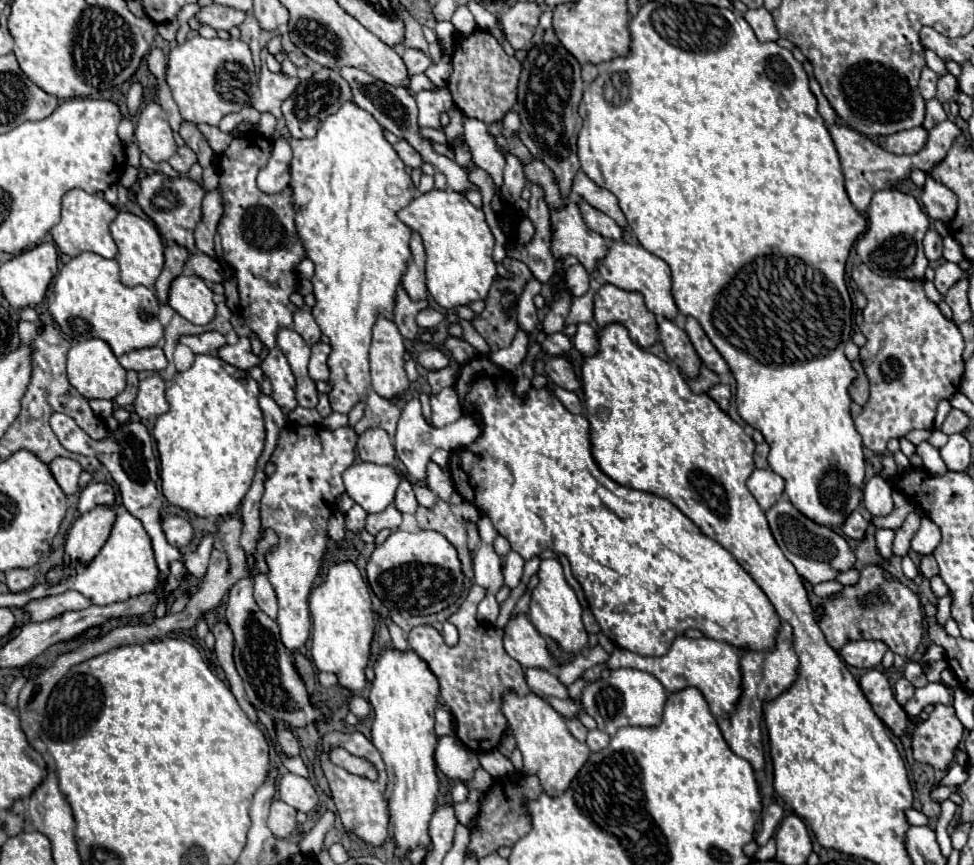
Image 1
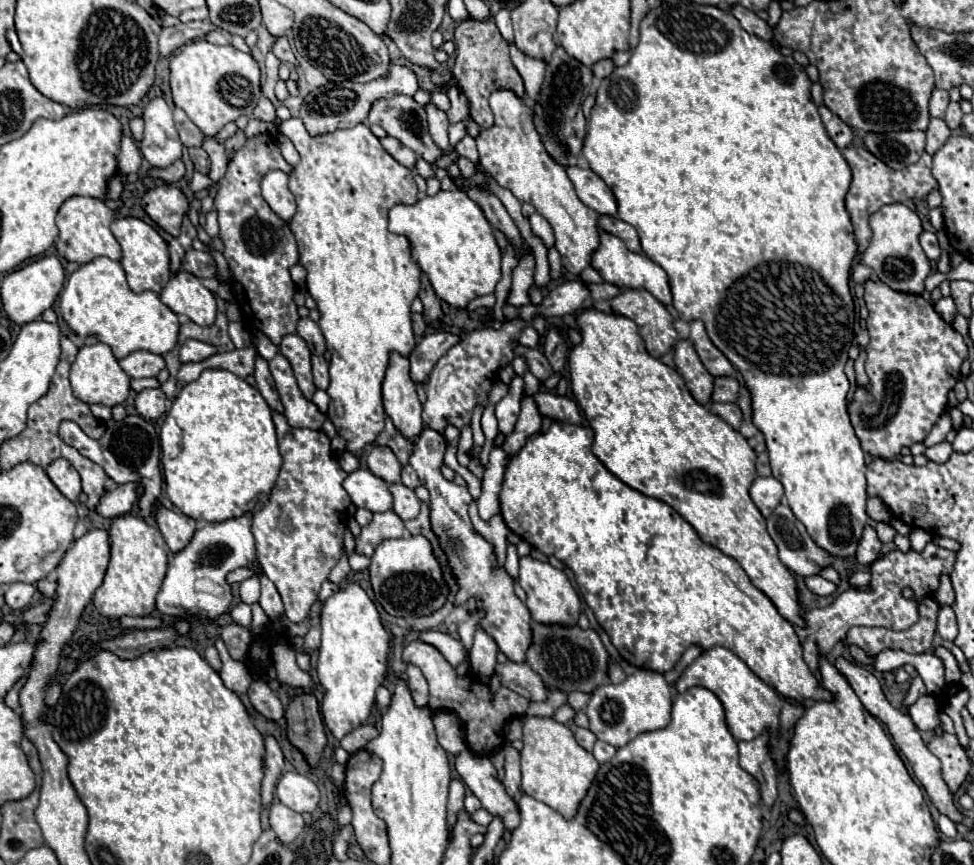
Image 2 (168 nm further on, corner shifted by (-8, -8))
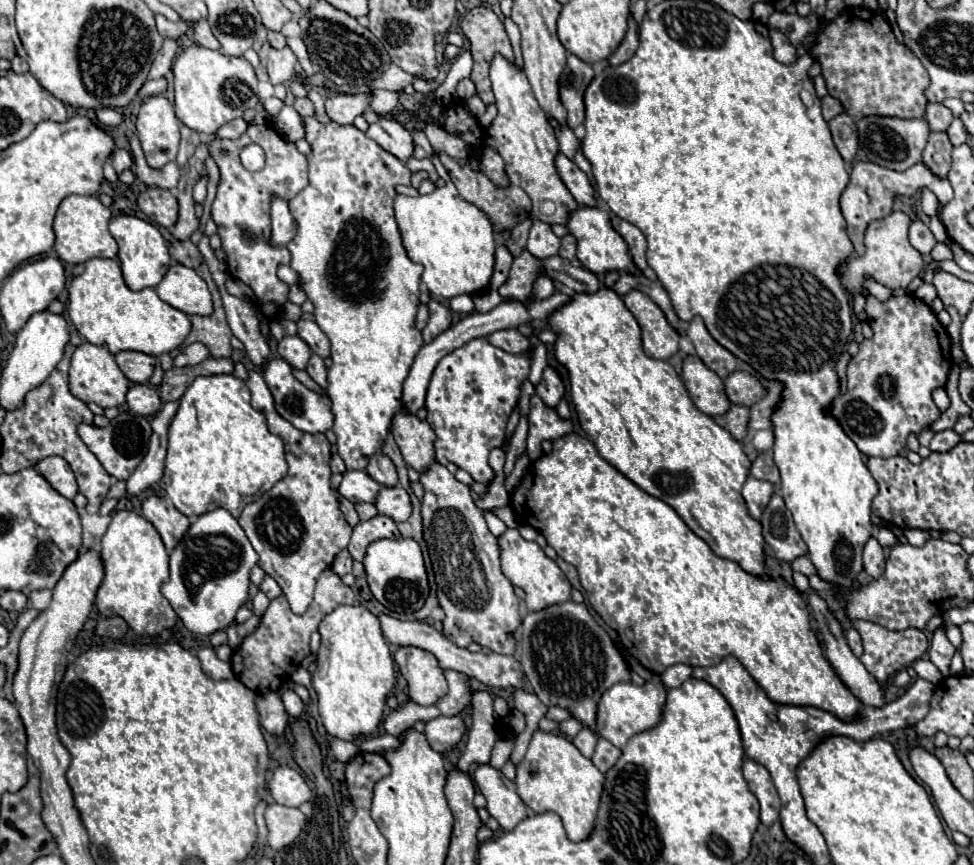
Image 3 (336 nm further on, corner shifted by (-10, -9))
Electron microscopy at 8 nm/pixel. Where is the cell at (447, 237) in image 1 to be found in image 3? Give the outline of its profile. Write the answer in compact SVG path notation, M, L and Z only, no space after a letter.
M450 180L446 186L424 196L410 198L398 194L394 199L394 213L408 258L424 266L422 282L430 294L452 298L458 294L474 294L490 284L494 270L492 224L482 210L458 196Z

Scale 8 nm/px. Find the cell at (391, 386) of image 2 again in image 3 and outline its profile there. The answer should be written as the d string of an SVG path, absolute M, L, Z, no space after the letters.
M402 408L394 416L392 426L394 426L392 436L394 442L400 446L404 462L420 474L428 470L428 466L436 460L434 458L436 434L428 426L428 422L418 420L414 414L406 414Z

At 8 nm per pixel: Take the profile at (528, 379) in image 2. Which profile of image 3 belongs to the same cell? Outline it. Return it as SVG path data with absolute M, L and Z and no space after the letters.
M520 418L518 428L516 428L516 432L514 432L514 436L512 436L510 444L508 444L508 452L506 452L506 466L504 466L506 476L508 476L510 470L514 468L516 458L522 456L524 450L526 450L526 436L528 436L526 432L528 432L528 420L526 420L526 418Z

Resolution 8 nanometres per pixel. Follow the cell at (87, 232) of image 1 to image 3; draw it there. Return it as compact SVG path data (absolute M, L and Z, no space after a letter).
M76 194L66 196L58 206L54 218L54 234L56 234L54 250L60 256L60 260L68 264L82 264L90 258L116 258L118 246L108 232L110 218L112 218L110 210L96 196L76 196Z

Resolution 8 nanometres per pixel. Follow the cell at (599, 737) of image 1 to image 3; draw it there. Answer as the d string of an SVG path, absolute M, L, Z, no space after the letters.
M600 738L598 740L598 746L596 746L596 752L594 752L594 756L592 756L592 762L594 762L594 766L602 772L602 774L606 774L614 764L616 764L616 760L620 758L620 750L612 744L612 742L608 742L606 738Z

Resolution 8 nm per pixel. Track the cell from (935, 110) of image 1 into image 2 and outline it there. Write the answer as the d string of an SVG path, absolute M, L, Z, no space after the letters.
M932 117L926 135L928 135L926 151L928 151L930 155L934 155L934 153L946 143L946 139L952 135L952 131L948 129L948 125L946 125L944 119L936 119L936 117Z

